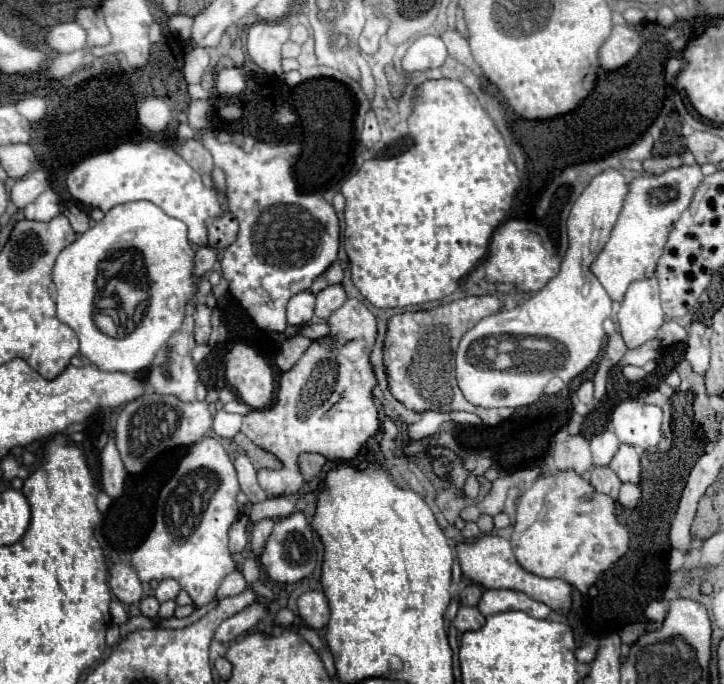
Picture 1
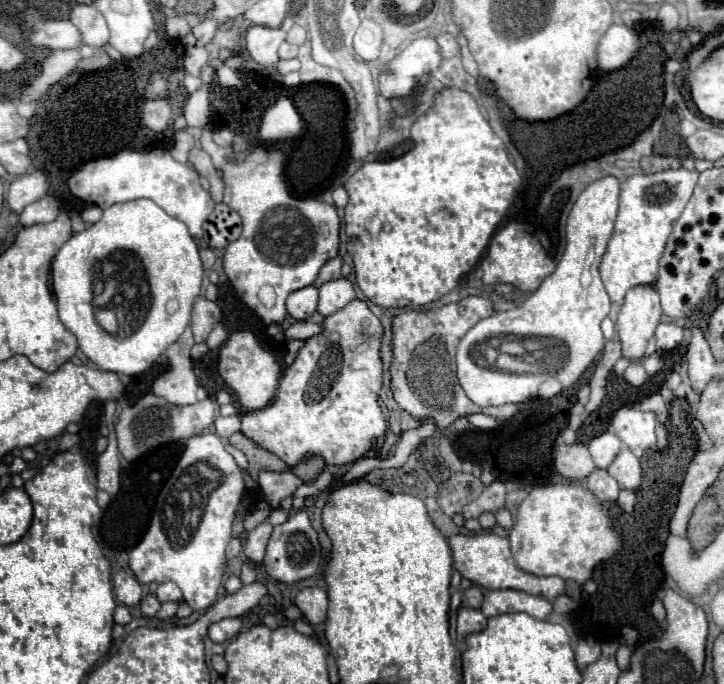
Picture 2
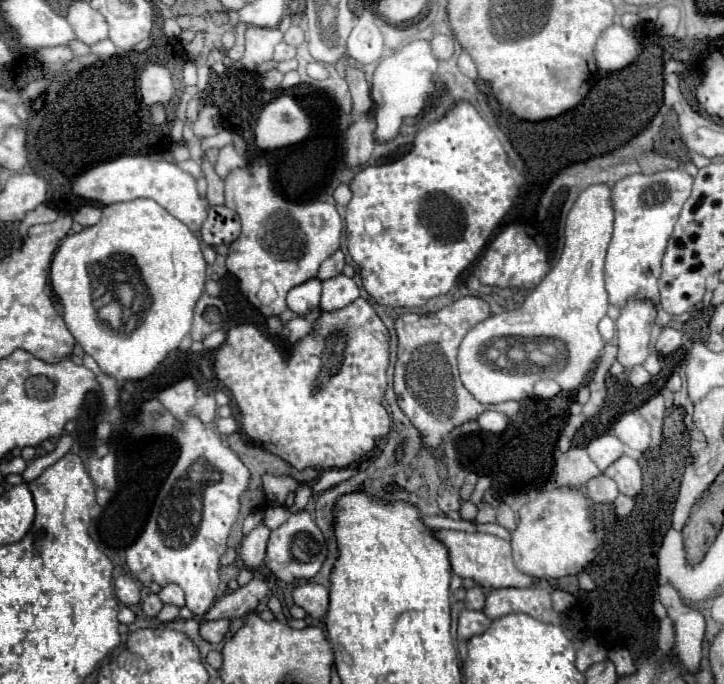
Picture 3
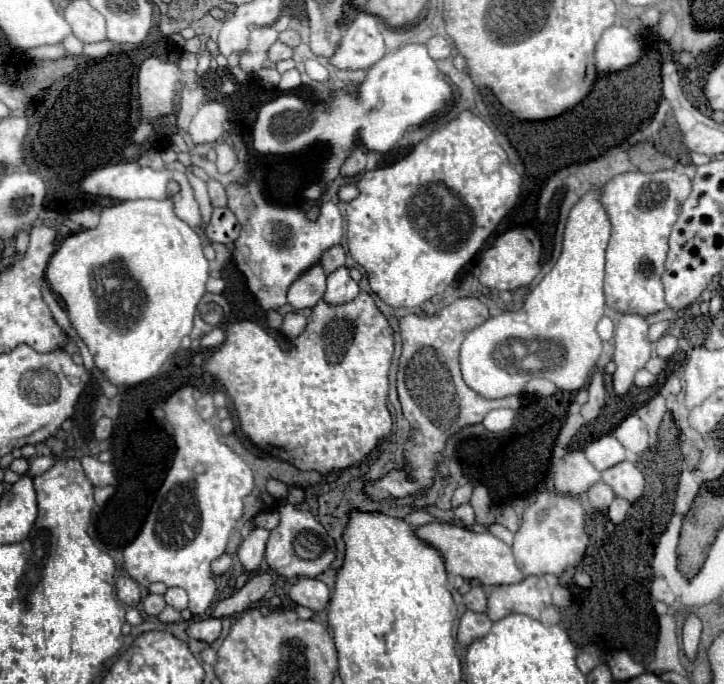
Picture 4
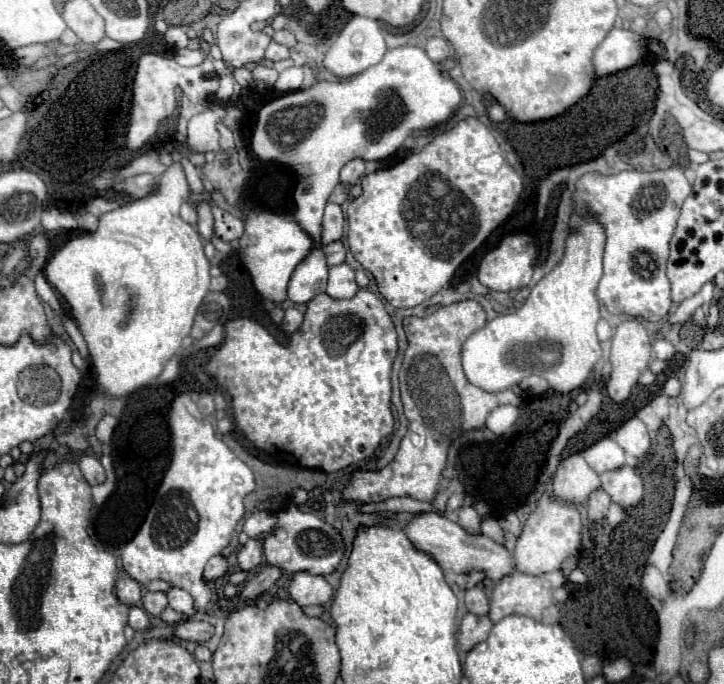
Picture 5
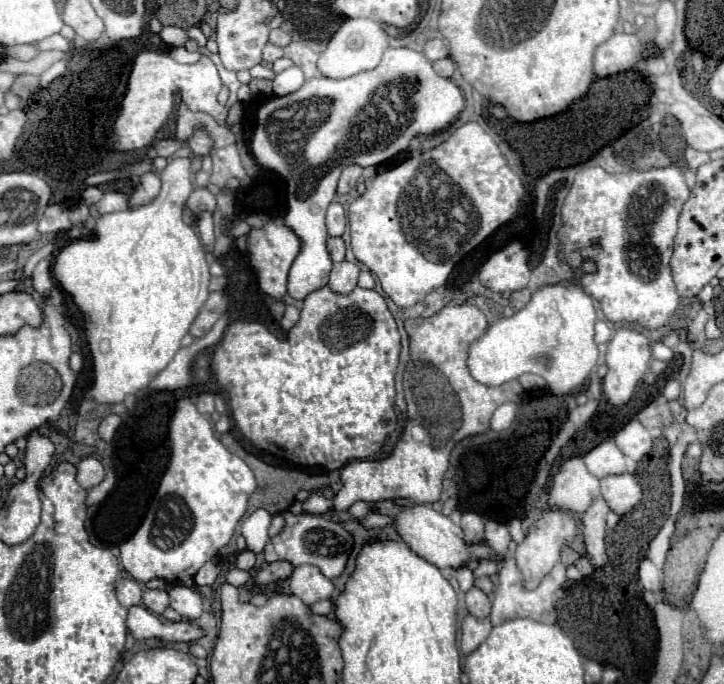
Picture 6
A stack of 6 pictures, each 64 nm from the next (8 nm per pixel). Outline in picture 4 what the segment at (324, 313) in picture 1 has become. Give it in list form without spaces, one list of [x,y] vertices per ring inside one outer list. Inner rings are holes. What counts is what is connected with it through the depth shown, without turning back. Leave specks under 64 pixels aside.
[[[338,268],[332,272],[326,280],[326,292],[324,292],[324,302],[330,306],[340,306],[346,302],[352,302],[360,294],[358,284],[350,278],[346,268]]]

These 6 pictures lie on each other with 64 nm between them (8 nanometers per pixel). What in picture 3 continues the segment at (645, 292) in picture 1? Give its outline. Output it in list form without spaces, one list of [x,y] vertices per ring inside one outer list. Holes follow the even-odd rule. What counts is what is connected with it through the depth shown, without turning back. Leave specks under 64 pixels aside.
[[[630,298],[618,316],[618,362],[624,368],[644,364],[648,358],[650,332],[656,320],[658,304],[654,300]]]

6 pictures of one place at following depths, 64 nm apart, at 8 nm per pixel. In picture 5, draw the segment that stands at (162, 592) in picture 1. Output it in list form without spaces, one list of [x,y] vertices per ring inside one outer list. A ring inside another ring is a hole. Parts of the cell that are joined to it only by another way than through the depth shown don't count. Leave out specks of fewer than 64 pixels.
[[[170,588],[166,596],[168,596],[168,606],[172,606],[176,612],[186,614],[186,616],[192,616],[196,612],[192,606],[192,596],[184,592],[182,588]]]

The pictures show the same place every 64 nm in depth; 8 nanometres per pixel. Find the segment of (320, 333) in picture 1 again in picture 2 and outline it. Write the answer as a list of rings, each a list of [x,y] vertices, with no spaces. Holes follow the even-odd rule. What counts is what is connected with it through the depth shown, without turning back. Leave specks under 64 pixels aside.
[[[294,322],[284,334],[286,338],[302,338],[302,340],[308,340],[316,334],[322,332],[322,326],[320,324],[312,324],[312,322]]]

